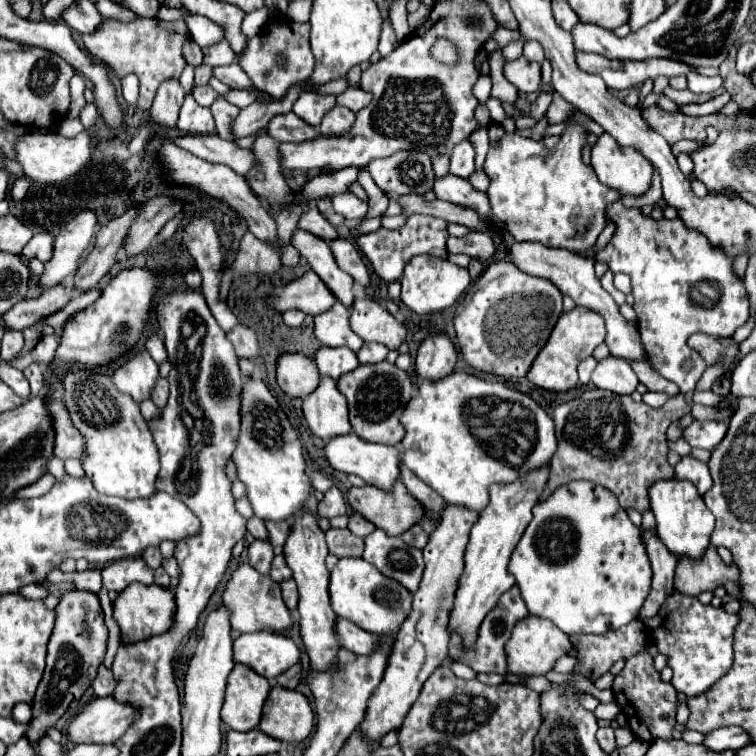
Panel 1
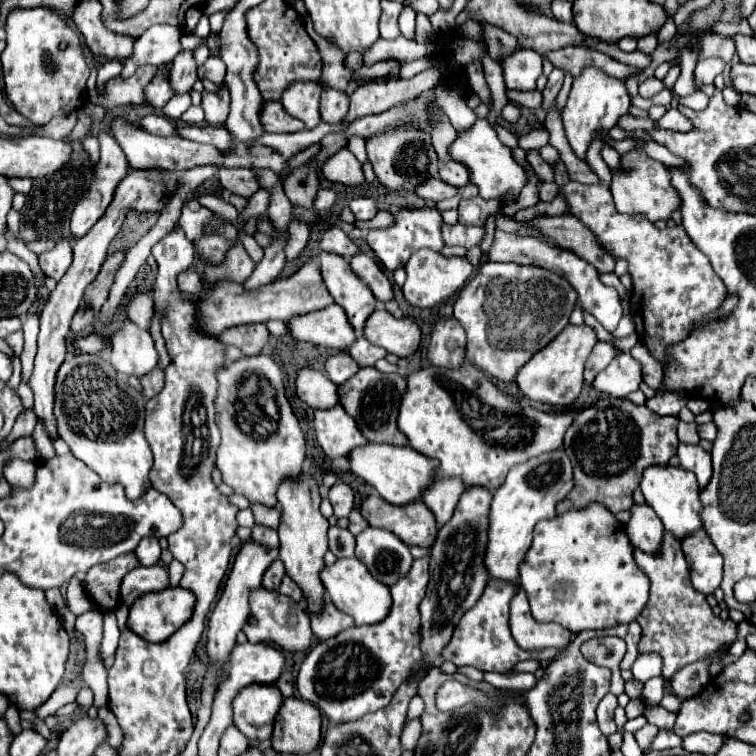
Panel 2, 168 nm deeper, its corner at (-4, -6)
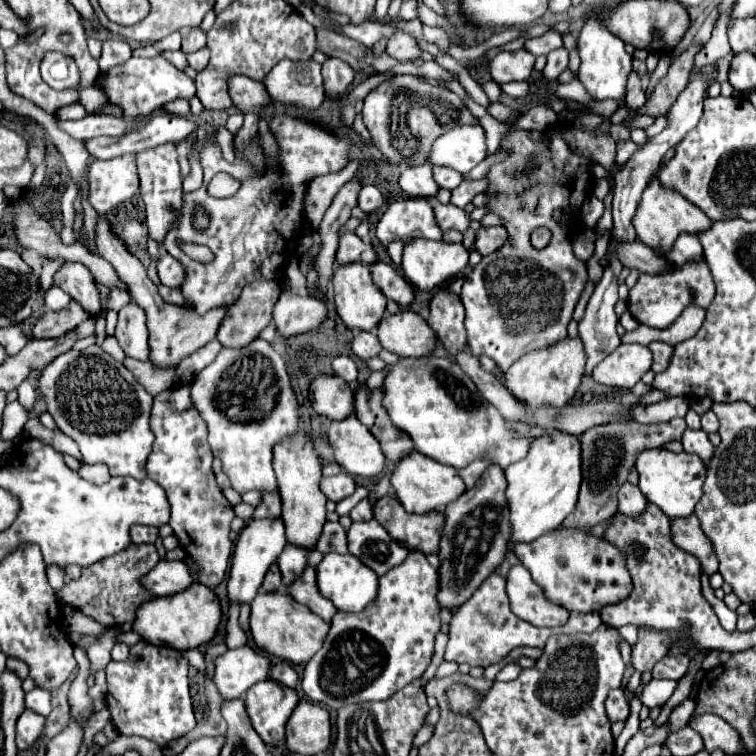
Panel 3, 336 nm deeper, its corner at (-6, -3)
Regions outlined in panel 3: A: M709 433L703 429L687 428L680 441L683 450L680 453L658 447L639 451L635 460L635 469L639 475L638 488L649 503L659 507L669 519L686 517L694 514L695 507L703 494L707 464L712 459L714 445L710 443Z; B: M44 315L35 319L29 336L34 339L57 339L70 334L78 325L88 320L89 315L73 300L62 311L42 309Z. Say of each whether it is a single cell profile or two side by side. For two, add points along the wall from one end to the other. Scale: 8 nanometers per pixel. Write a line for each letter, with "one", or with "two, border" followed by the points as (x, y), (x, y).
A: two, border (683, 449), (685, 452), (697, 454), (706, 464)
B: one

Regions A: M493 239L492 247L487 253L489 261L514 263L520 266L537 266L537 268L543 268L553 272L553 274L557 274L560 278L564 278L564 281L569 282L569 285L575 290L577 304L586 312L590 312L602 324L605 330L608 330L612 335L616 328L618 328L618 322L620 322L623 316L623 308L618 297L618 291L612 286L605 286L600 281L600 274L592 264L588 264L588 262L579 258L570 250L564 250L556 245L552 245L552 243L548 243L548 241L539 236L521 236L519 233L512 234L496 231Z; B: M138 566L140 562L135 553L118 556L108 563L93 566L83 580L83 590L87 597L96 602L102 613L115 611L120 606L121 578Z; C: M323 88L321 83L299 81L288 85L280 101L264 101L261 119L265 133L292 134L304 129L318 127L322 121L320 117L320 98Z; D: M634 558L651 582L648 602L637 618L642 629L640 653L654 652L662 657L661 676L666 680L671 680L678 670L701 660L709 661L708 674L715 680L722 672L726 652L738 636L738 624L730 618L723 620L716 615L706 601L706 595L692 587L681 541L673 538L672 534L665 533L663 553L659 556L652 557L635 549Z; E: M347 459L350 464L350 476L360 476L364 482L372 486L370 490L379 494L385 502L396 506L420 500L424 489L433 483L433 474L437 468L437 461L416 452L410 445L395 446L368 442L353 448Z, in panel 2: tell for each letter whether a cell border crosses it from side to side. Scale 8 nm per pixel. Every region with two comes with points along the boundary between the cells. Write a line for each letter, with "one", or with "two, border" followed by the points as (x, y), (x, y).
A: one
B: one
C: two, border (280, 101), (281, 105), (291, 115), (296, 117), (305, 128)
D: one
E: one

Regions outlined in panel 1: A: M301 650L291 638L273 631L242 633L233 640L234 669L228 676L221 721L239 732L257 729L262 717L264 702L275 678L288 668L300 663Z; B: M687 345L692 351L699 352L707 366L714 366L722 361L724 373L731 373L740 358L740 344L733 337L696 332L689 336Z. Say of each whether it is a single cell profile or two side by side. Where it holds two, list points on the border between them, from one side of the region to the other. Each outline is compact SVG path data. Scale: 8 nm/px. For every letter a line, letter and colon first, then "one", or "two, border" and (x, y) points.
A: two, border (235, 664), (245, 664), (272, 683)
B: one

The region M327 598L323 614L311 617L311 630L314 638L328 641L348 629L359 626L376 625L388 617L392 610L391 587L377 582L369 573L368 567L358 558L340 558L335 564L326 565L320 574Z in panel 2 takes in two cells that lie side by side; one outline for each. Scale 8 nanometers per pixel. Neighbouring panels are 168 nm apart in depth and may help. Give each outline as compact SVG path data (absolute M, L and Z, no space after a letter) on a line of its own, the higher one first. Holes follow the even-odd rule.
M340 558L335 564L326 565L320 577L332 605L349 614L356 627L376 625L385 620L392 610L391 587L383 582L377 582L376 578L369 573L368 567L358 558Z
M325 599L323 614L311 617L311 630L314 638L319 641L328 641L348 629L355 629L356 623L349 614L332 605L330 599Z

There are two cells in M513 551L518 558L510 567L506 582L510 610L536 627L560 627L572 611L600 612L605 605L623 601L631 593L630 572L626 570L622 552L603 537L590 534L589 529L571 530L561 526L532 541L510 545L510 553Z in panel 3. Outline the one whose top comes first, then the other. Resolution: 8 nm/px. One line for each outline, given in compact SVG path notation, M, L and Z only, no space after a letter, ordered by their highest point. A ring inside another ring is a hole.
M564 526L547 531L537 539L510 545L510 553L516 553L516 561L522 562L532 574L534 581L542 586L546 597L554 603L561 604L567 611L582 613L600 612L605 605L615 604L626 599L631 593L631 577L627 572L624 556L615 545L608 543L603 537L595 537L589 529L571 530Z
M516 561L510 567L506 591L510 610L536 627L560 627L568 621L570 612L546 597L542 586L534 581L522 562Z

